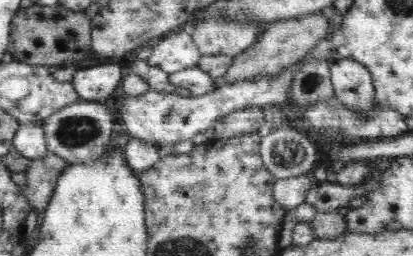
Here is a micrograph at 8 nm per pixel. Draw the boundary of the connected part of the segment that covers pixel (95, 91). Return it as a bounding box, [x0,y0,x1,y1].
[72,63,123,102]

